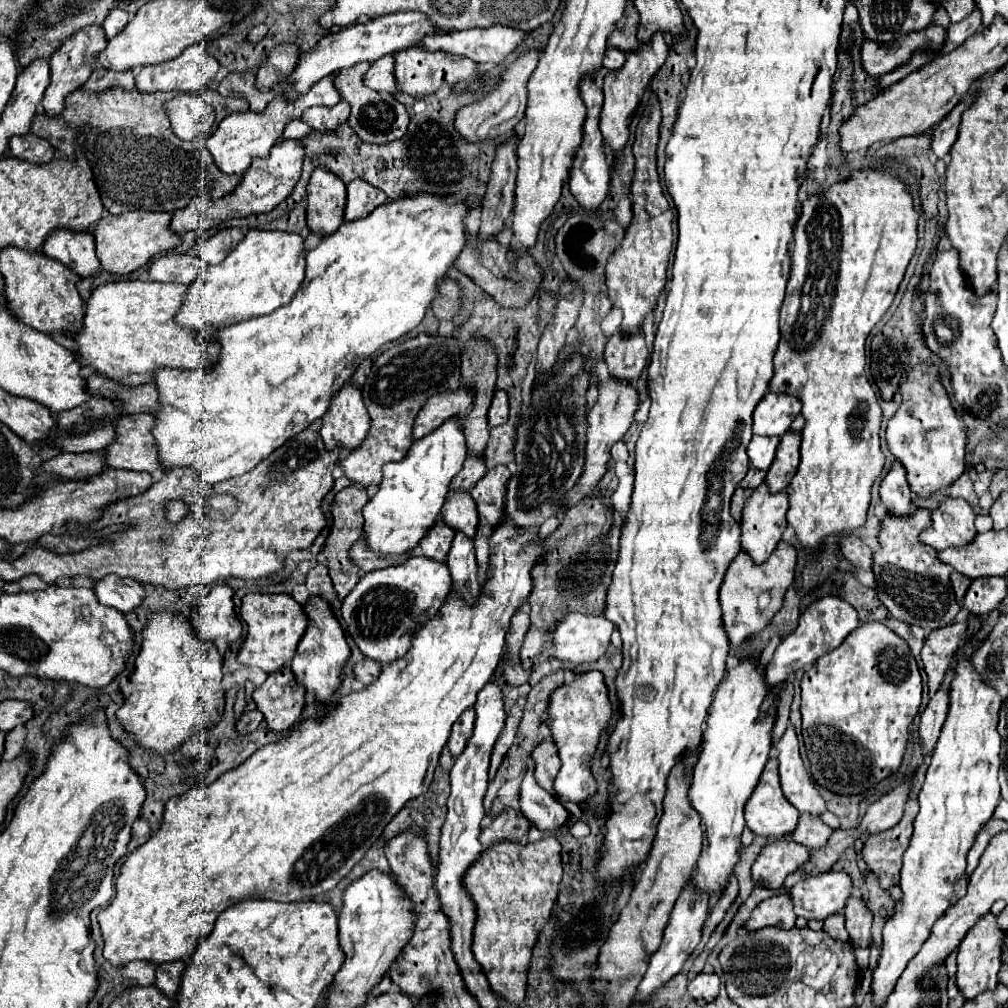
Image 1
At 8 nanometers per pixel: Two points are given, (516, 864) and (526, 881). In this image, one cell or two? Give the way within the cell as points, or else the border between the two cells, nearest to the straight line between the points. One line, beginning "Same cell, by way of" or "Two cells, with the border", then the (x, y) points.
Same cell, by way of (528, 879)

